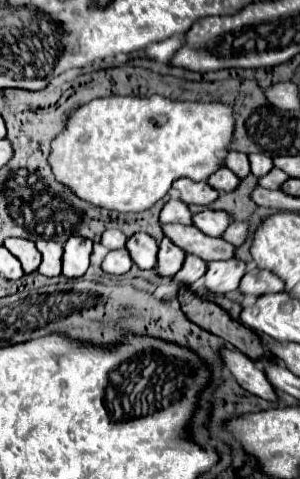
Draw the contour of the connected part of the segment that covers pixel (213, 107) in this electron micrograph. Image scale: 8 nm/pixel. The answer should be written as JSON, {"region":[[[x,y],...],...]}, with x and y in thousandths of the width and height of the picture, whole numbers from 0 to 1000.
{"region":[[[360,200],[267,221],[213,271],[167,296],[167,347],[187,380],[233,392],[267,418],[387,443],[480,443],[547,413],[593,372],[687,376],[747,342],[740,322],[773,296],[773,230],[733,213],[580,213],[547,200],[440,205]]]}

